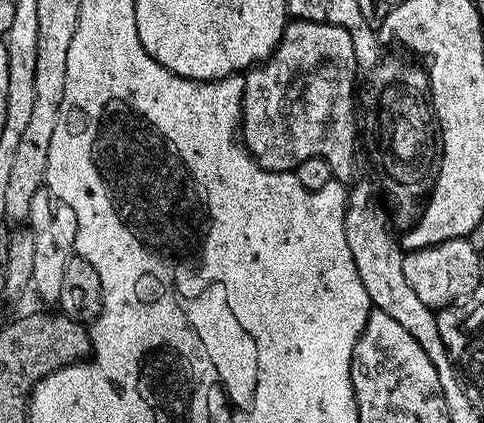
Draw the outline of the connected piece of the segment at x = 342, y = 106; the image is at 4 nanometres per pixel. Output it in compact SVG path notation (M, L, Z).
M291 19L287 28L283 30L281 41L277 49L264 63L258 67L252 67L246 72L243 80L243 118L241 120L241 142L247 152L256 163L262 165L267 171L289 171L294 172L301 161L309 161L309 157L321 157L329 165L332 176L338 182L347 185L356 178L355 174L355 151L357 155L357 127L355 131L355 107L357 111L357 95L355 99L355 75L359 71L357 57L353 57L353 41L349 33L332 23L314 23L304 19Z

